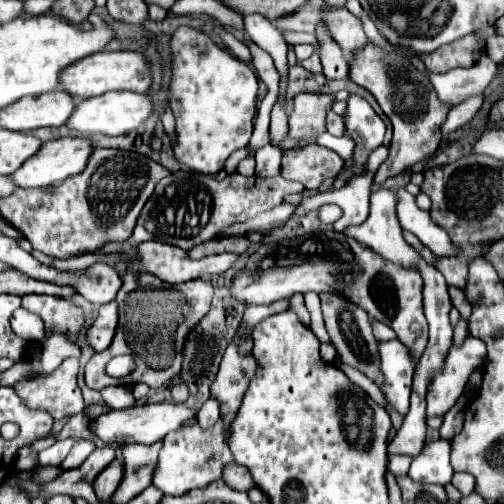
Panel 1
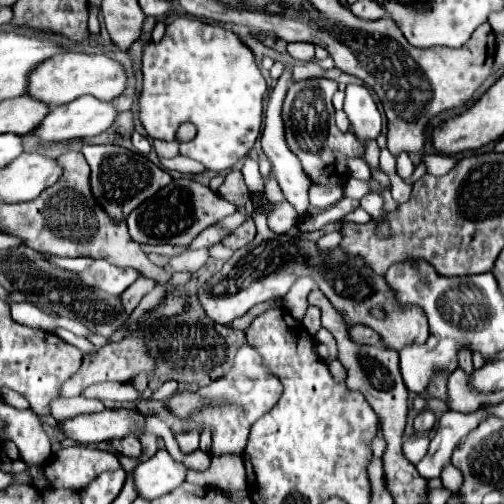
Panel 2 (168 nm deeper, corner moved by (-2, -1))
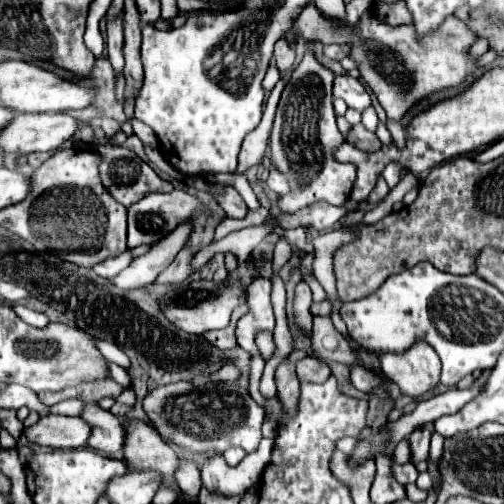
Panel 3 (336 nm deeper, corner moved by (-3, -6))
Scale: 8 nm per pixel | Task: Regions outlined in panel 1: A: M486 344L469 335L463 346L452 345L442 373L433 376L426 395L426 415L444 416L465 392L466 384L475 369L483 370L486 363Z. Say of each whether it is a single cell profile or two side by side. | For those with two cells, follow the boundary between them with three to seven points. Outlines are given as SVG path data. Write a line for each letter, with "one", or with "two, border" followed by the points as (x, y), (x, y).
A: one

